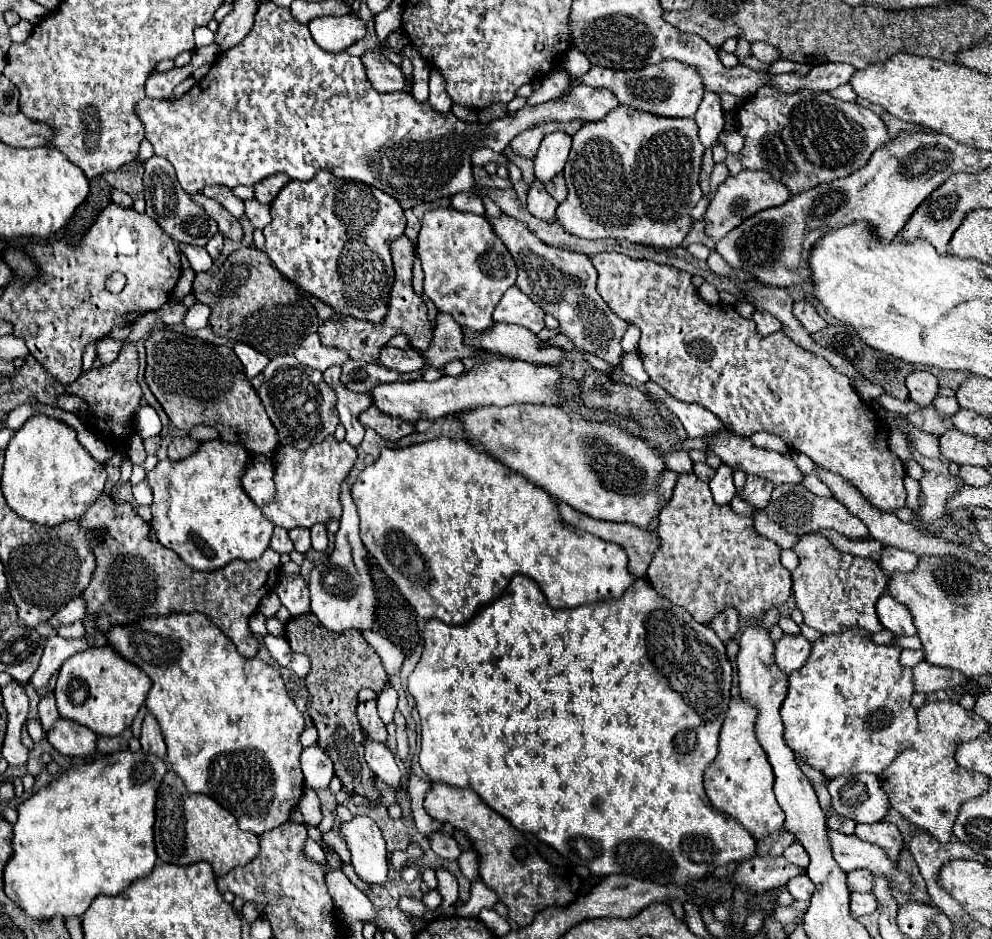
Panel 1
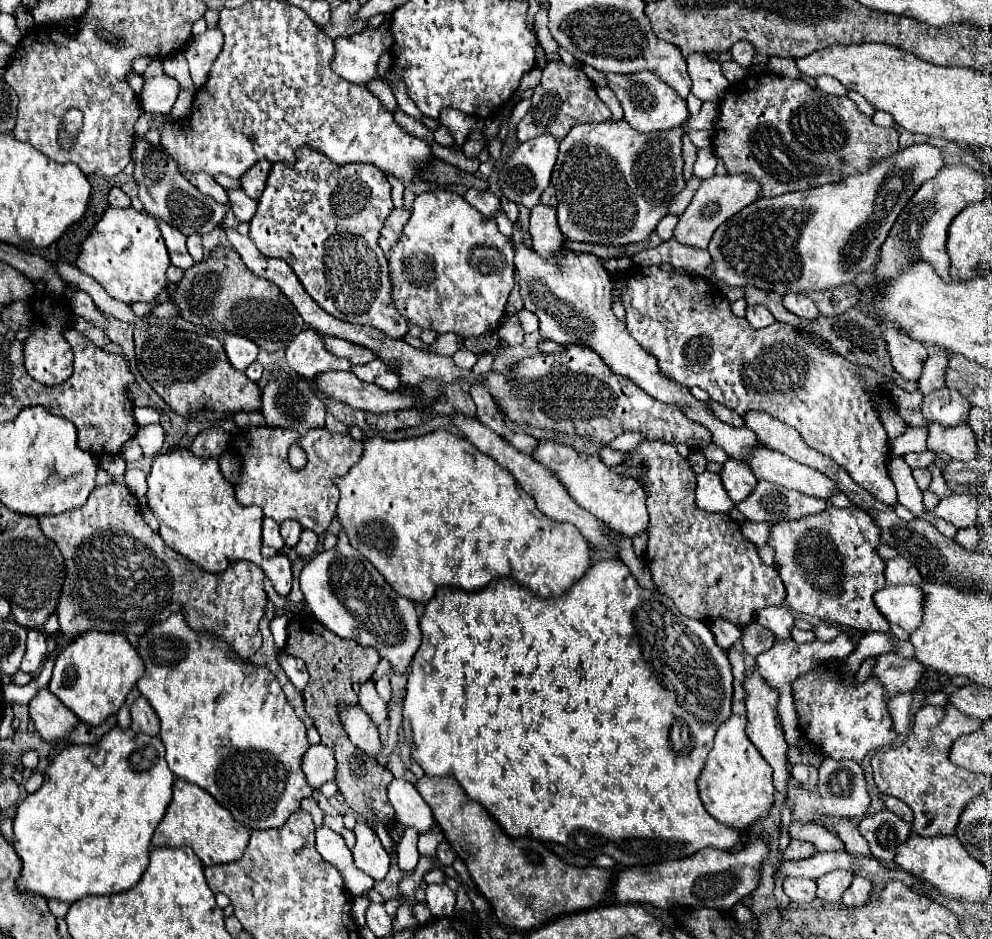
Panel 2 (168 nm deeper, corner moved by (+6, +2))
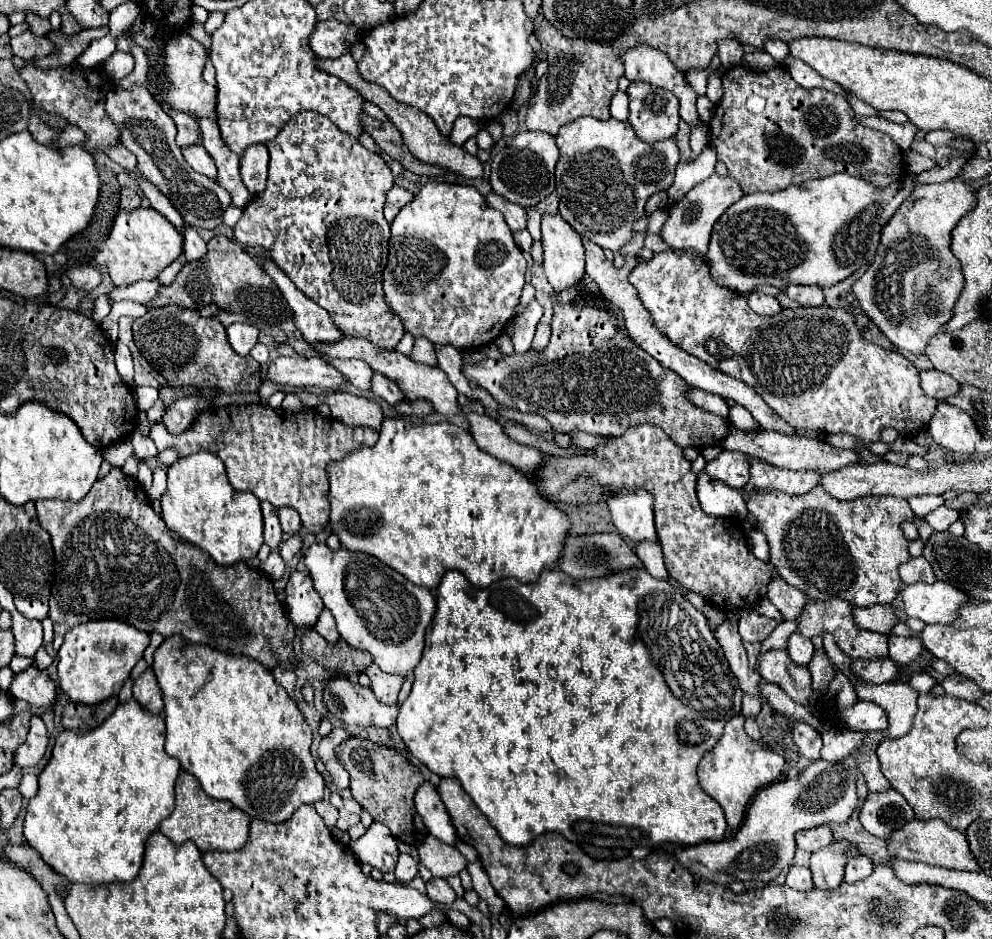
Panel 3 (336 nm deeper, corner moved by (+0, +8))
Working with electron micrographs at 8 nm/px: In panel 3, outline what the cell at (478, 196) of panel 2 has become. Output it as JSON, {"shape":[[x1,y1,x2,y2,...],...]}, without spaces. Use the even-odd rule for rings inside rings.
{"shape":[[495,192,487,194,485,198,487,198,487,204,491,208,499,210,505,216,505,220,507,220,507,224,509,224,509,228,513,232,527,228,527,212,525,212,525,208,521,208,521,206,517,206,517,204,505,200,505,198,501,198,501,196,497,196]]}

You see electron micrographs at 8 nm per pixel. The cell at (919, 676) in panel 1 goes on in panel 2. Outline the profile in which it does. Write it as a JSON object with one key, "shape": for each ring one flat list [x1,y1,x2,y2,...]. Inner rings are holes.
{"shape":[[897,652,881,654,873,670,873,676,877,676,883,682,883,688,889,696,913,692,923,674,923,664,919,664,915,658,903,658]]}

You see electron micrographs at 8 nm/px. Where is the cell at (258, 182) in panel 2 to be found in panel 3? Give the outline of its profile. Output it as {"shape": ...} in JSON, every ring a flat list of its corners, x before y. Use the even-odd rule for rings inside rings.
{"shape":[[251,144,245,150,245,156,241,156,239,164,241,180,251,194,259,194,261,190,265,190,267,164,269,164,269,154,265,144]]}

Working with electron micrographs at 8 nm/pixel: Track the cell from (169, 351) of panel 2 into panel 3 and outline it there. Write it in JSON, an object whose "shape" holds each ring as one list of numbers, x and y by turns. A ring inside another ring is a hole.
{"shape":[[151,308,145,316,133,322,133,340,145,360,171,384,171,386,217,386,221,392,255,392,259,386,255,372,257,360,239,356,227,342,225,328,215,318,203,318,195,310,177,308]]}

